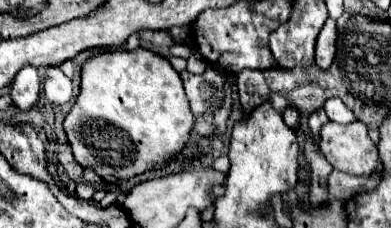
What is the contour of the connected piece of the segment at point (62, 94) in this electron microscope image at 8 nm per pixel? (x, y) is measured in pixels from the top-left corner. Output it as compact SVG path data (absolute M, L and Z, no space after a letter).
M50 67L46 73L46 79L44 79L44 93L50 103L64 105L64 103L72 101L72 97L74 97L72 79L68 79L60 71L60 67Z

